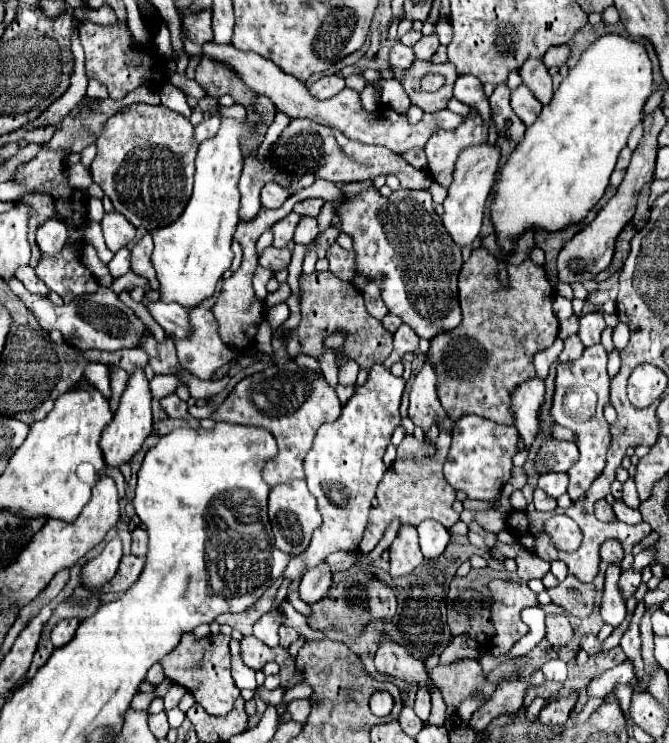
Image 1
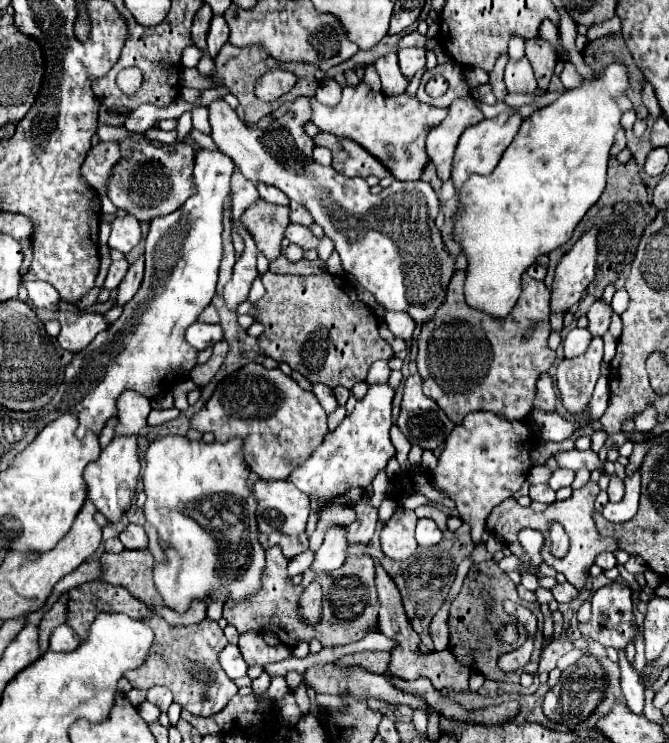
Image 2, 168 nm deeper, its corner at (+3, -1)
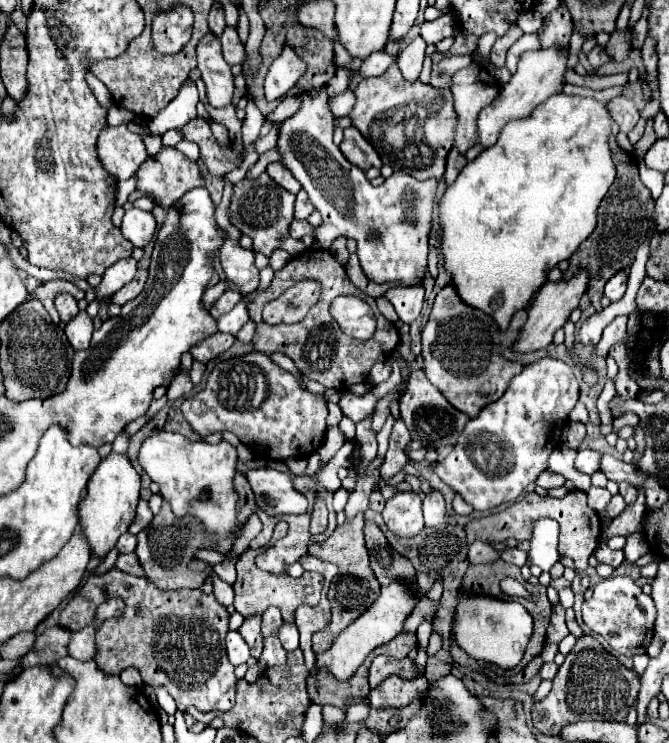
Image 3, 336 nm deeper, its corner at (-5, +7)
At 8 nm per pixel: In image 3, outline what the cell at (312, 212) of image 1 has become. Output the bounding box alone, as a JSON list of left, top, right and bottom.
[294,190,314,220]

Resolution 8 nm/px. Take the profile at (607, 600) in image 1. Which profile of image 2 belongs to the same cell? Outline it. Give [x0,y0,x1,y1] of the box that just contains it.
[618,650,646,714]

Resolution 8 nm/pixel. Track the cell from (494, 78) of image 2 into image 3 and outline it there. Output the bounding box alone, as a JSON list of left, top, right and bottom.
[490,24,524,66]

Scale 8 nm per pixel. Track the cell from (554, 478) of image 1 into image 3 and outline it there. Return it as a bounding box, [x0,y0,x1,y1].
[576,450,600,474]

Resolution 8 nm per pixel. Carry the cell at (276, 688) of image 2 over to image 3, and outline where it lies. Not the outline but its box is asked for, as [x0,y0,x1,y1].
[258,636,286,668]

